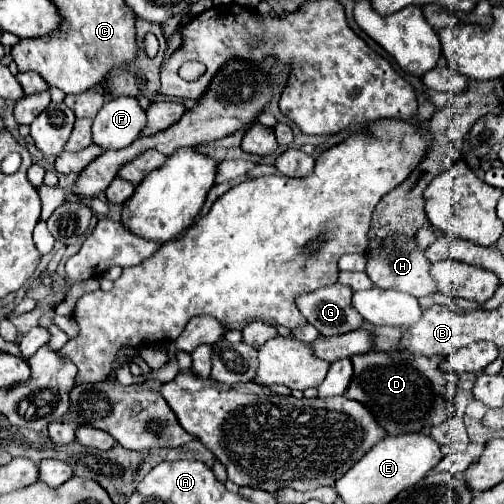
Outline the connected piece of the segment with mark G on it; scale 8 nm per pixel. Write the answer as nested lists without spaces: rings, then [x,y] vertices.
[[[335,283],[295,299],[301,315],[311,323],[319,335],[333,337],[355,331],[363,325],[363,317],[351,305],[351,287]]]

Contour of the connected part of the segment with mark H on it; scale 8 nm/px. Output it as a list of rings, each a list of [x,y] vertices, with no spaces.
[[[401,235],[385,239],[377,257],[371,257],[371,259],[367,257],[367,275],[377,287],[405,291],[413,297],[425,297],[435,293],[435,281],[429,275],[429,267],[431,267],[431,261],[421,251],[417,251],[415,239],[407,239]]]

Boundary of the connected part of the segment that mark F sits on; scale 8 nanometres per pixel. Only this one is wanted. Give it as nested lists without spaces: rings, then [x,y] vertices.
[[[135,97],[107,99],[93,119],[93,143],[103,149],[129,147],[147,125],[147,115]]]

